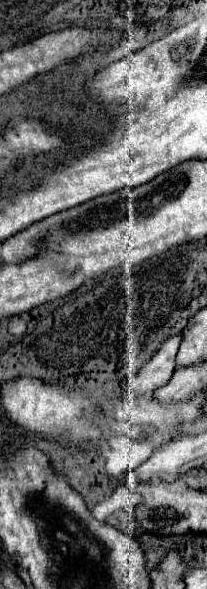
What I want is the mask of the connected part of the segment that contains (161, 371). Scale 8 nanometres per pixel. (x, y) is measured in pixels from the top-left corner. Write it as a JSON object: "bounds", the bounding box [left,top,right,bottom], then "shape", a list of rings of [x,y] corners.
{"bounds":[121,335,181,393],"shape":[[[181,335],[169,337],[161,345],[161,349],[153,355],[153,359],[145,363],[133,379],[123,379],[121,383],[129,385],[133,393],[153,393],[155,389],[165,385],[175,371],[175,355],[177,355],[179,343],[181,343]]]}

